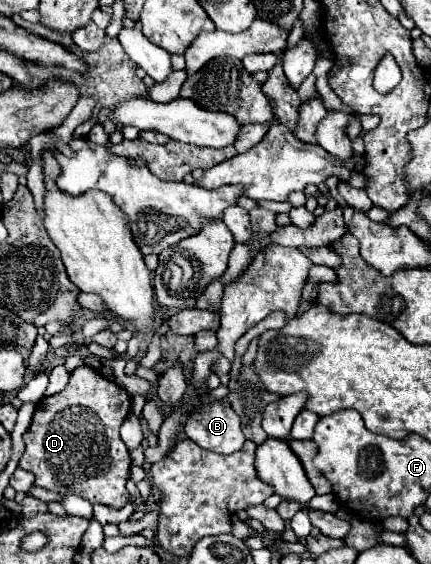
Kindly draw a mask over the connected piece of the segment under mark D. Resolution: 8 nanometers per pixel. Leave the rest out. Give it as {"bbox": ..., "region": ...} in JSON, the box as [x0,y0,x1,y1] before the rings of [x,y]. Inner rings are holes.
{"bbox":[19,366,131,508],"region":[[[79,366],[71,372],[63,392],[39,402],[33,422],[23,434],[25,452],[19,460],[19,468],[35,474],[35,486],[59,494],[73,492],[91,504],[123,508],[129,500],[125,482],[129,478],[131,458],[119,438],[119,428],[129,412],[131,396],[123,386],[89,366]],[[85,410],[91,410],[89,416],[85,416]],[[99,420],[103,428],[99,428]]]}

